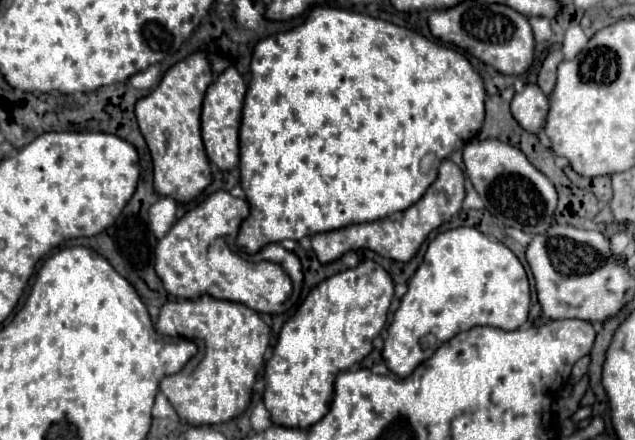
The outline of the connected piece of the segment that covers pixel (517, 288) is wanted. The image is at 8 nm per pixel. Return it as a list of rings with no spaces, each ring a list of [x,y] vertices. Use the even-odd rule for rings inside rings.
[[[454,228],[438,234],[428,244],[424,262],[412,276],[408,292],[388,328],[382,356],[398,378],[406,378],[406,374],[414,372],[414,366],[430,358],[430,354],[452,336],[474,326],[516,330],[526,322],[528,310],[528,276],[512,250],[498,240],[490,240],[476,228]],[[490,288],[500,288],[500,292],[474,294]]]

